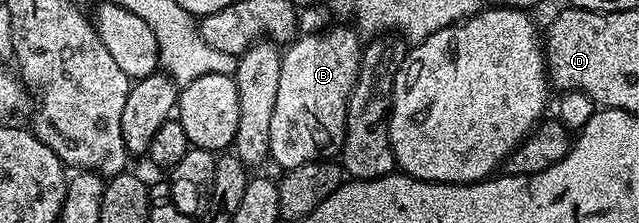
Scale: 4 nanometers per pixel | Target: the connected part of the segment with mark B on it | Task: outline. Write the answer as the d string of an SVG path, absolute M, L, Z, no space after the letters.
M330 26L310 36L298 35L281 53L269 156L284 170L332 157L340 153L345 140L347 106L361 69L363 40L352 27L337 27Z

